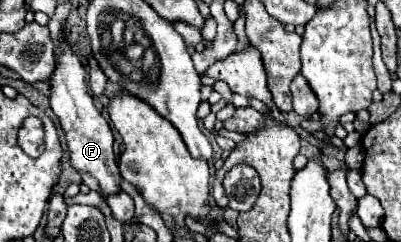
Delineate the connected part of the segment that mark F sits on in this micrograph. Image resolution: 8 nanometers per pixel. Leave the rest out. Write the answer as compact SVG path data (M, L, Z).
M67 41L63 43L63 53L57 59L57 69L49 79L49 83L51 83L51 97L49 97L51 109L65 131L71 167L79 173L89 173L99 183L99 191L103 197L117 195L121 191L123 177L119 173L115 153L113 153L113 131L107 119L93 105L93 97L85 83L85 69L79 63L77 55L69 49Z

